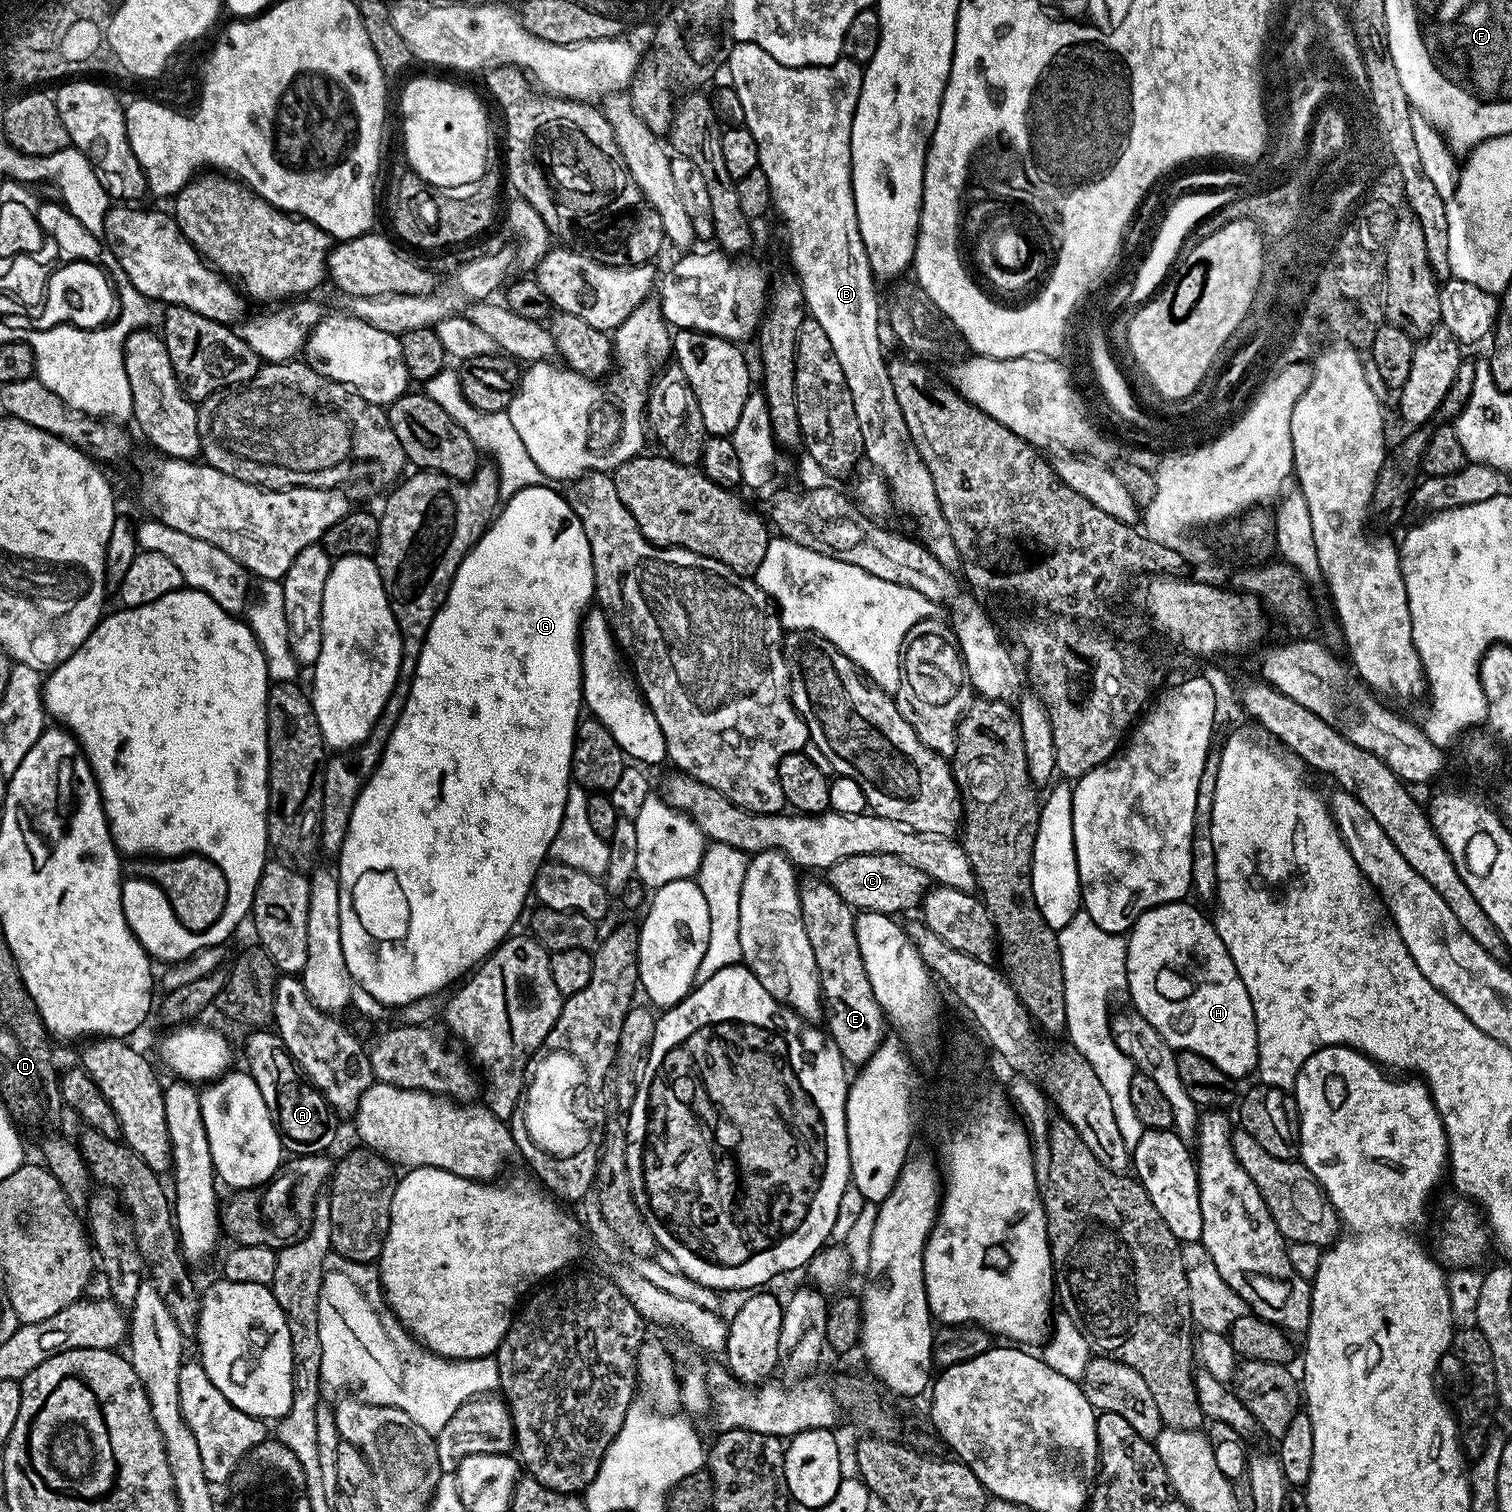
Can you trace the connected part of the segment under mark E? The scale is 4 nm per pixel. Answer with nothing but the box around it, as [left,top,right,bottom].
[799,874,886,1066]

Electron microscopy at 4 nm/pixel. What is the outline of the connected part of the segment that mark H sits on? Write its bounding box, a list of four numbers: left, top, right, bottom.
[1126,903,1258,1078]

